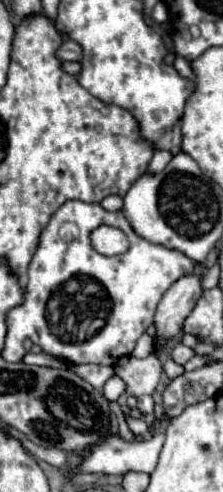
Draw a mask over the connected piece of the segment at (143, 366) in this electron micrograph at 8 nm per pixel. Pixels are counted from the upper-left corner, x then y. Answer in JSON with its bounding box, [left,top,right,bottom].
[115,353,163,405]

